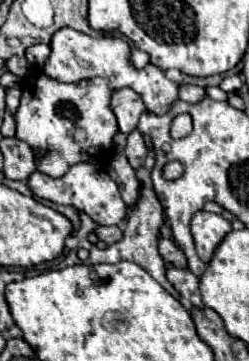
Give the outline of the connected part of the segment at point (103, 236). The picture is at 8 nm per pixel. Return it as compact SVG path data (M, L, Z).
M97 226L95 234L97 234L97 238L103 240L105 244L113 244L113 242L117 242L117 240L121 238L123 232L121 232L119 226Z

